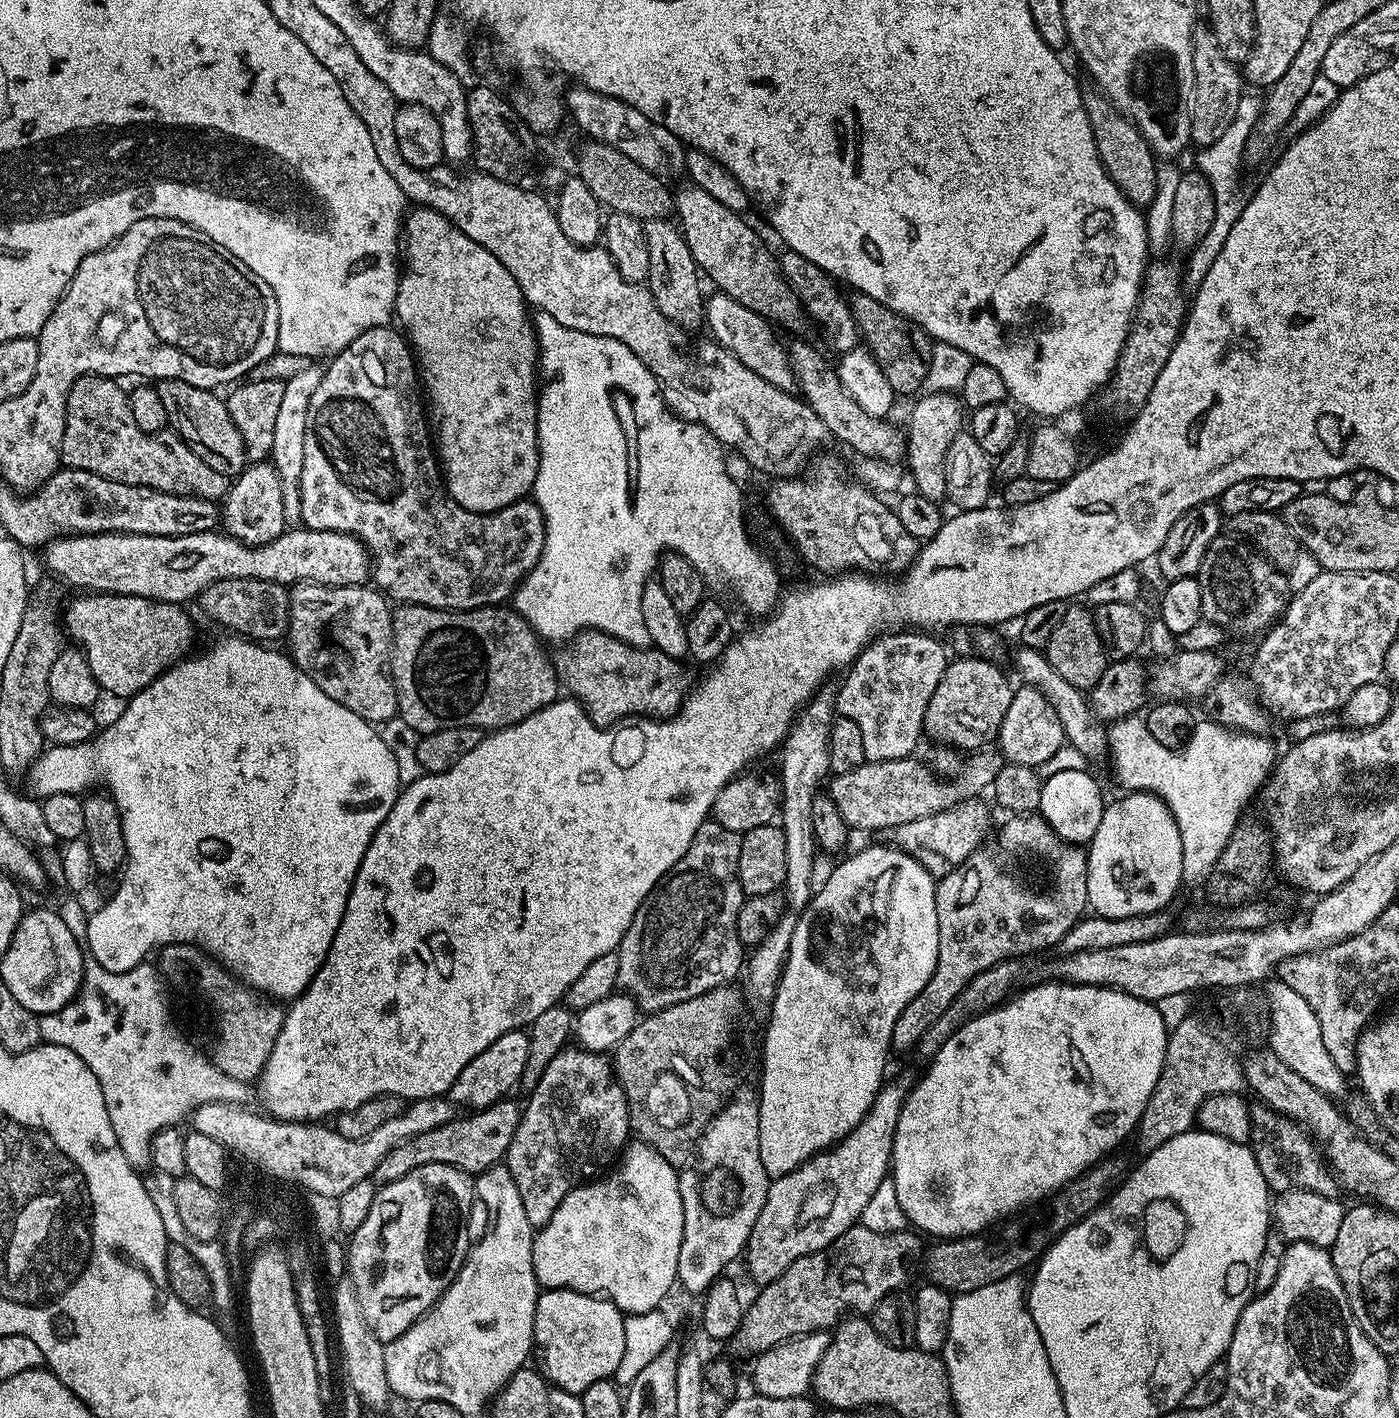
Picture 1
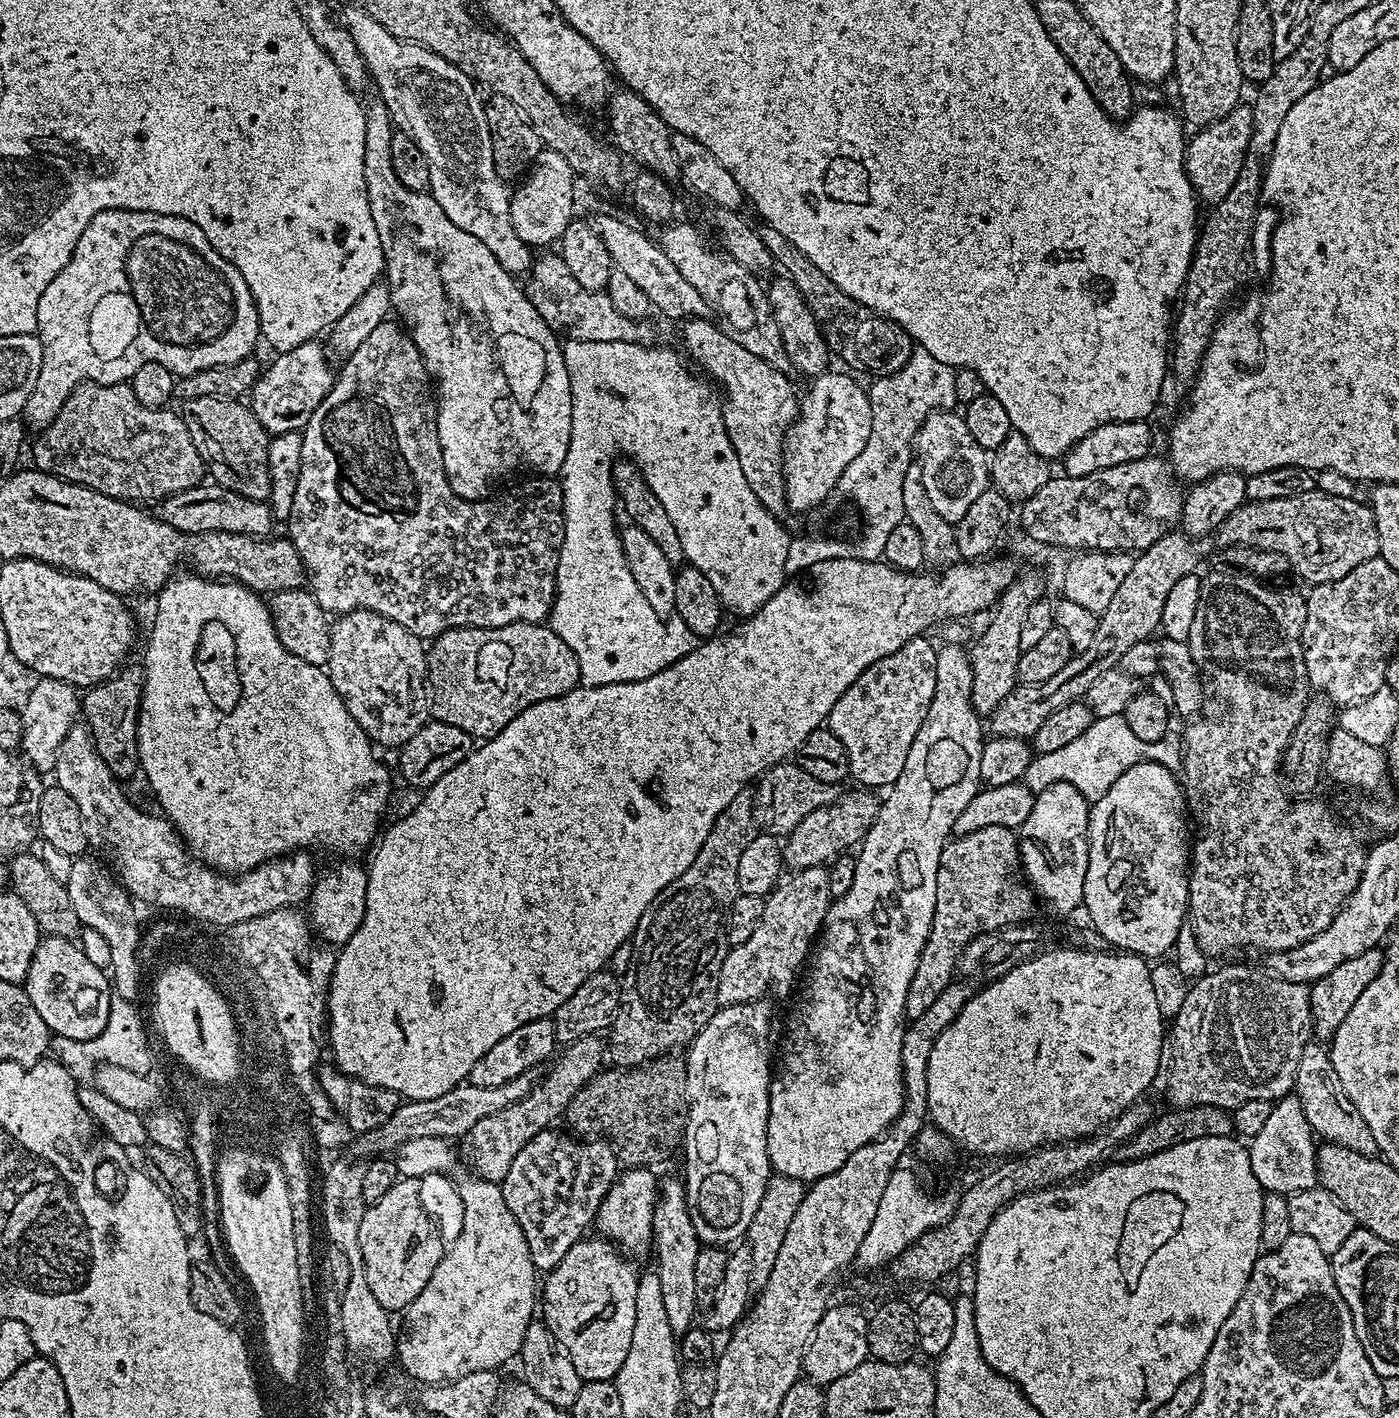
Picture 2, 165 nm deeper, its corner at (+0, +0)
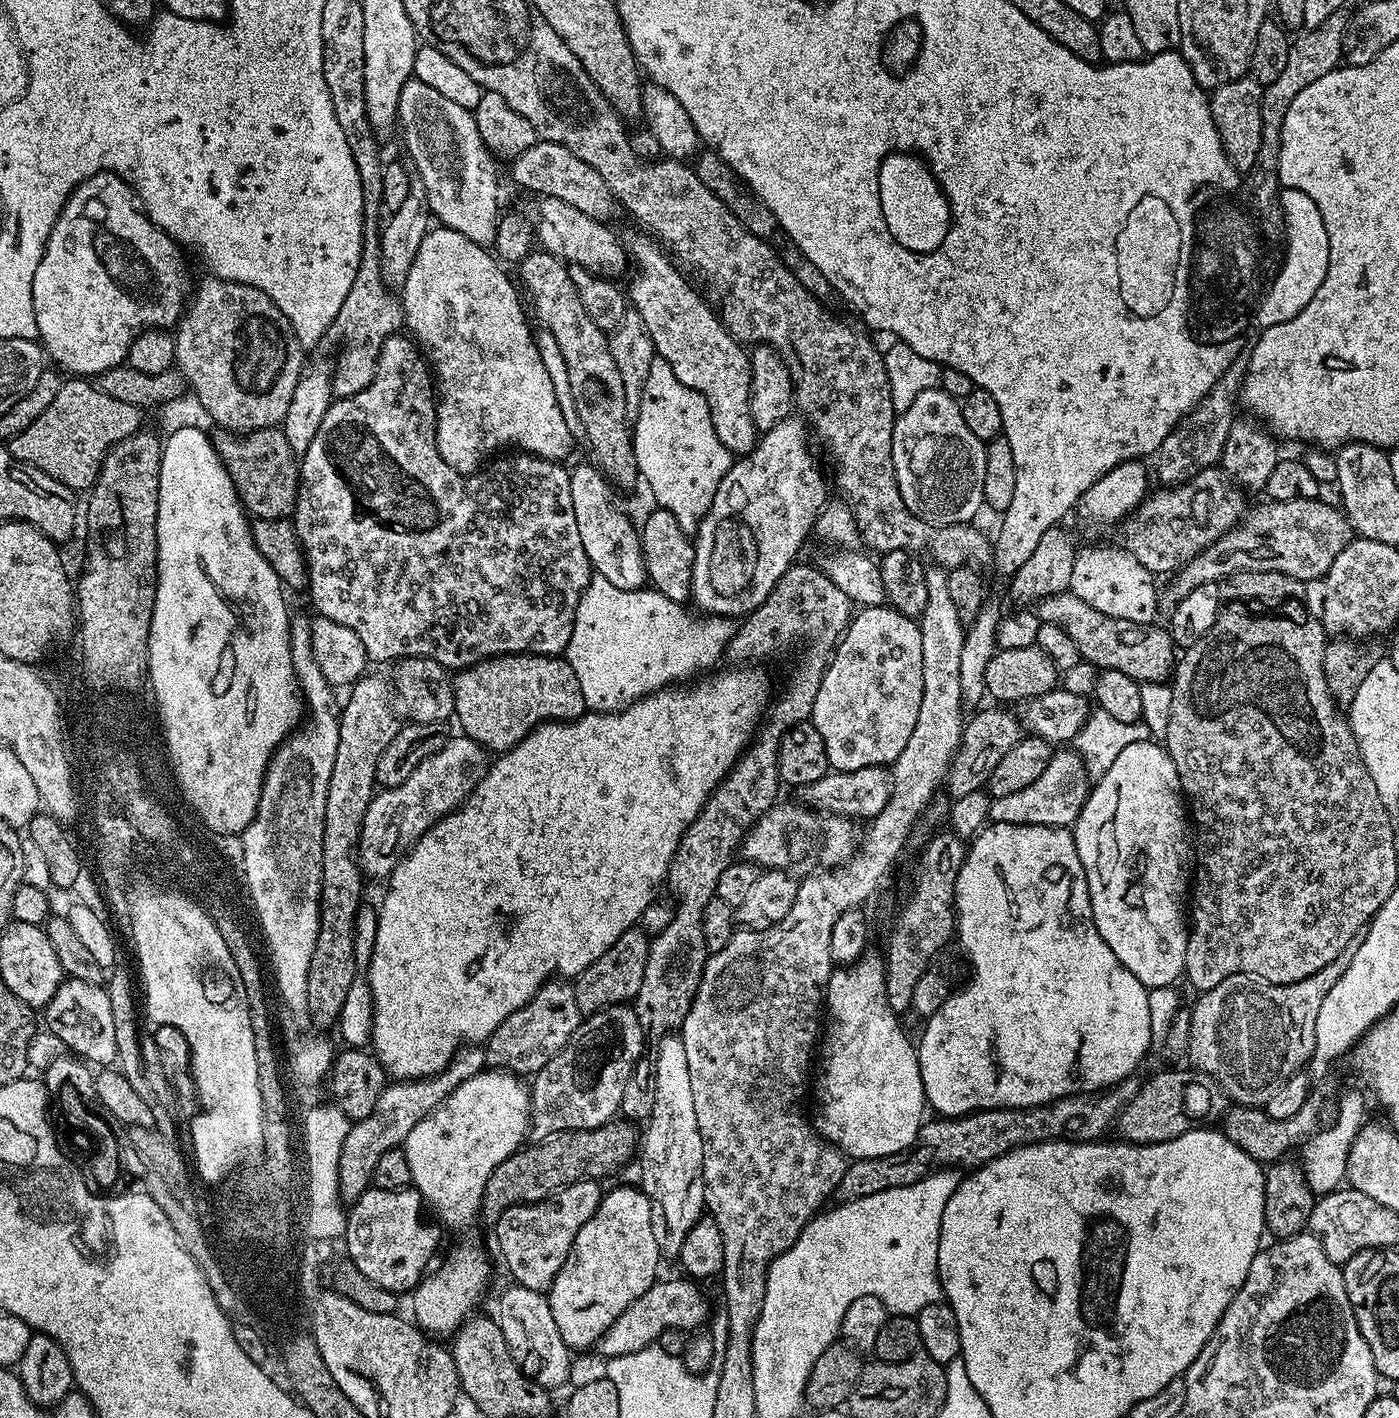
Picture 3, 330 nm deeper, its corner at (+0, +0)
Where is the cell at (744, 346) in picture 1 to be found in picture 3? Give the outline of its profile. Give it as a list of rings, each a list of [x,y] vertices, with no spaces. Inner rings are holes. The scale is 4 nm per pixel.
[[[541,196],[535,202],[534,236],[543,251],[559,256],[569,265],[580,264],[595,274],[616,278],[619,272],[627,270],[630,256],[625,241],[619,240],[605,221],[590,218],[582,214],[582,210],[574,210],[574,206],[562,202],[562,198]]]

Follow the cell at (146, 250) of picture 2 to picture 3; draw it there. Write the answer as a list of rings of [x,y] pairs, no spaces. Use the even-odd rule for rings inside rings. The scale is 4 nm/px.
[[[99,172],[81,182],[77,188],[71,189],[68,193],[68,201],[64,204],[64,209],[60,211],[60,217],[54,222],[52,233],[44,247],[42,262],[38,262],[38,270],[34,270],[34,282],[32,283],[32,305],[34,306],[36,330],[39,343],[46,353],[47,359],[51,363],[53,360],[57,364],[53,365],[65,373],[75,374],[80,378],[96,378],[100,373],[116,368],[127,361],[130,346],[134,342],[134,338],[138,338],[138,334],[142,334],[150,328],[171,329],[179,321],[182,315],[182,305],[190,292],[188,268],[184,265],[179,250],[181,251],[177,241],[167,236],[147,214],[141,211],[132,185],[121,176],[115,176],[112,172]]]

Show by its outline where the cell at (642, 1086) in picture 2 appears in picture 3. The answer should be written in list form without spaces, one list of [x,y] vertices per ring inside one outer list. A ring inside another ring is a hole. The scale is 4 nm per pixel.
[[[616,1118],[603,1124],[601,1128],[573,1128],[521,1147],[520,1151],[506,1158],[506,1162],[499,1164],[490,1174],[490,1178],[486,1178],[482,1205],[483,1219],[494,1222],[510,1206],[533,1204],[552,1196],[558,1188],[564,1188],[567,1184],[579,1180],[599,1181],[600,1176],[608,1176],[611,1172],[618,1171],[638,1152],[638,1132],[632,1128],[635,1127],[629,1121]]]

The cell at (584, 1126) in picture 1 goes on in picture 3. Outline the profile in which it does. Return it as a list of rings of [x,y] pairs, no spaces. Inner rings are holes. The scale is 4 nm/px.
[[[579,1180],[558,1188],[545,1200],[510,1206],[494,1221],[500,1256],[515,1283],[547,1293],[558,1270],[562,1270],[562,1262],[566,1262],[570,1254],[570,1246],[574,1246],[574,1238],[578,1238],[578,1230],[582,1230],[594,1210],[598,1210],[602,1195],[600,1186],[595,1180]]]

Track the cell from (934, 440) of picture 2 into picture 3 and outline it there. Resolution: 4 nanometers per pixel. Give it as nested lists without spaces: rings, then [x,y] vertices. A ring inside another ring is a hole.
[[[939,386],[935,388],[927,388],[922,390],[922,394],[918,394],[914,398],[914,402],[910,402],[910,406],[896,418],[896,425],[892,427],[892,461],[894,462],[894,470],[896,471],[896,481],[898,482],[898,490],[902,494],[902,498],[906,502],[906,506],[918,518],[922,518],[928,524],[943,526],[946,524],[966,524],[975,521],[977,518],[976,511],[982,508],[984,504],[984,479],[986,478],[986,444],[985,441],[974,438],[974,434],[966,426],[966,421],[962,418],[962,410],[960,409],[960,400],[951,397],[950,394],[943,391]]]

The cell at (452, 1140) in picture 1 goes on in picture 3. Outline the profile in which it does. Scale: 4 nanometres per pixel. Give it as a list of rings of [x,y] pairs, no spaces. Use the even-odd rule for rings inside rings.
[[[611,1004],[608,1008],[601,1008],[599,1012],[591,1013],[581,1019],[578,1030],[574,1030],[572,1037],[542,1066],[542,1070],[535,1073],[530,1080],[530,1095],[532,1097],[532,1118],[530,1132],[536,1140],[545,1140],[558,1132],[566,1132],[573,1128],[590,1130],[601,1128],[609,1123],[619,1113],[622,1093],[633,1079],[632,1067],[644,1048],[646,1033],[638,1022],[635,1007],[628,1004]]]

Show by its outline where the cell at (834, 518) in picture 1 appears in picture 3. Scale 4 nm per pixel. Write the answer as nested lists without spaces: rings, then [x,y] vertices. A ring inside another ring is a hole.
[[[640,232],[626,240],[631,259],[640,263],[640,273],[626,285],[627,299],[642,318],[657,357],[668,363],[682,386],[690,386],[706,398],[706,406],[710,406],[710,422],[714,422],[718,442],[722,442],[730,453],[747,454],[756,447],[758,439],[754,418],[750,414],[749,353],[745,345],[735,340],[720,323],[713,305],[707,299],[704,301],[684,281],[669,253],[649,235]]]

